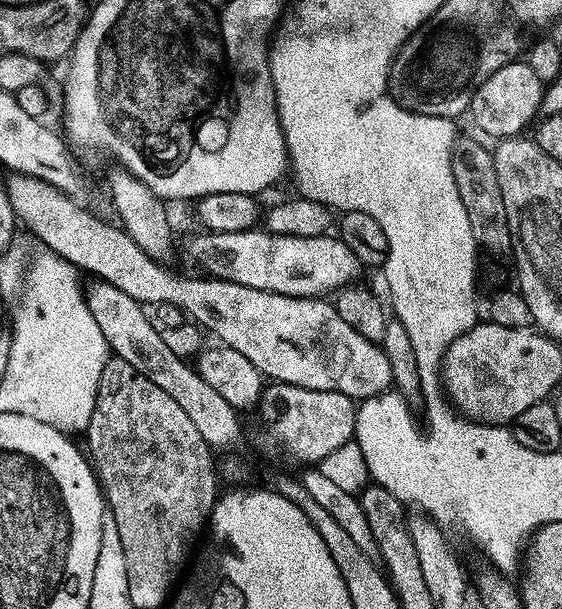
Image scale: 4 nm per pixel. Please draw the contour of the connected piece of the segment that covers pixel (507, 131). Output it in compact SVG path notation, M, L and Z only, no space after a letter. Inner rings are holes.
M511 62L500 66L496 74L492 74L482 85L474 90L468 116L486 136L494 136L495 141L506 140L529 129L535 121L542 102L544 84L536 76L532 66L526 62Z

